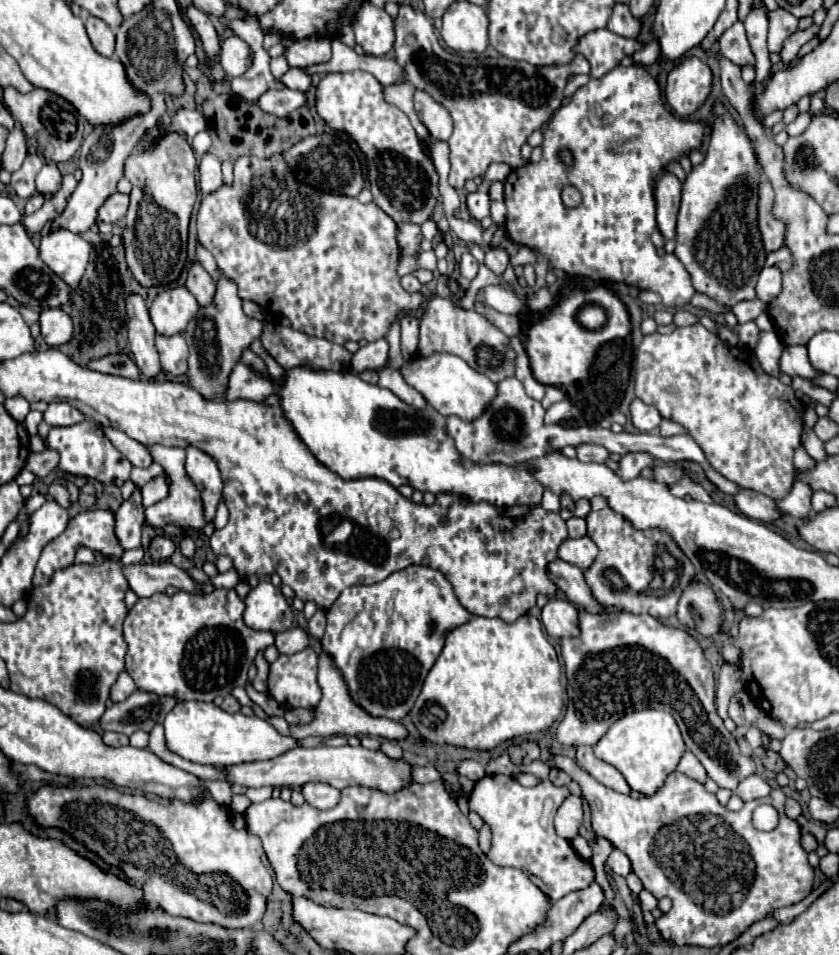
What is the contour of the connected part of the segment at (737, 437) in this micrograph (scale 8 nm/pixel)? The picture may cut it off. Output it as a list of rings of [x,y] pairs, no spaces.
[[[676,327],[668,335],[646,335],[638,347],[636,361],[635,399],[654,405],[662,417],[684,425],[696,443],[704,449],[710,465],[726,479],[738,483],[742,489],[752,489],[772,499],[784,499],[794,485],[792,455],[800,445],[804,427],[804,405],[794,401],[794,391],[776,377],[770,377],[758,365],[754,351],[728,347],[720,337],[702,327]]]

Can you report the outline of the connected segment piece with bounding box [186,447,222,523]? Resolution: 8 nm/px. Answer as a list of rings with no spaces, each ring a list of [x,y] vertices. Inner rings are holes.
[[[188,447],[186,449],[186,473],[202,495],[204,521],[210,523],[222,499],[222,479],[220,479],[218,465],[208,453],[196,447]]]

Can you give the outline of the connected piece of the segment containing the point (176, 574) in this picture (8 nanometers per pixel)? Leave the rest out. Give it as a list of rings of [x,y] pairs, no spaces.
[[[114,559],[124,577],[130,583],[130,589],[138,597],[152,597],[156,593],[164,593],[168,585],[174,585],[176,589],[188,591],[188,593],[198,593],[200,589],[196,587],[194,579],[188,577],[188,573],[180,567],[176,567],[170,561],[146,561],[146,563],[136,563],[136,565],[122,565],[120,559]]]

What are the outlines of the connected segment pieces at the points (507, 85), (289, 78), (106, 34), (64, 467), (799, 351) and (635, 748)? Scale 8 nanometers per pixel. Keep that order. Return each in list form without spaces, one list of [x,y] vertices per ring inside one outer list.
[[[400,5],[394,27],[396,63],[406,71],[406,79],[416,89],[426,91],[436,103],[442,103],[454,121],[454,133],[448,139],[448,183],[454,189],[462,189],[466,179],[484,175],[490,163],[508,163],[514,169],[524,165],[526,161],[520,157],[520,147],[526,143],[526,137],[542,129],[562,105],[568,75],[590,73],[590,65],[582,55],[576,55],[564,67],[544,69],[532,69],[526,61],[516,63],[506,57],[458,57],[440,45],[432,19],[422,11],[414,11],[410,5]]]
[[[290,69],[280,81],[284,81],[286,87],[298,89],[298,91],[308,91],[312,87],[312,75],[304,73],[302,69]]]
[[[90,15],[86,19],[86,31],[88,31],[88,37],[90,37],[96,53],[100,53],[102,57],[114,55],[114,31],[102,19]]]
[[[82,421],[70,427],[52,427],[44,439],[44,445],[60,453],[58,471],[62,473],[96,479],[102,485],[116,485],[116,487],[120,487],[124,481],[130,479],[132,463],[104,437],[100,427],[92,421]]]
[[[790,345],[784,347],[782,357],[780,357],[780,371],[794,377],[800,375],[804,379],[812,379],[818,373],[812,369],[812,365],[808,365],[808,353],[804,349],[804,345]]]
[[[642,709],[618,719],[594,745],[594,753],[598,759],[614,765],[634,791],[652,795],[664,785],[668,773],[676,769],[684,753],[684,741],[674,717],[668,711]]]

